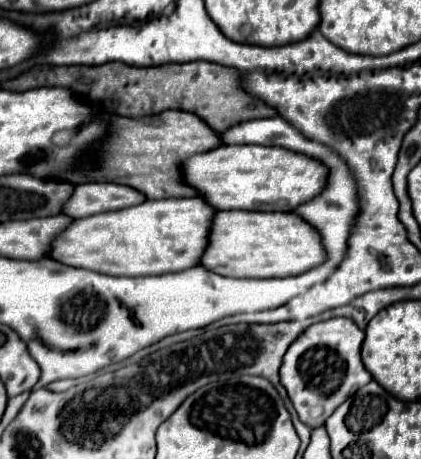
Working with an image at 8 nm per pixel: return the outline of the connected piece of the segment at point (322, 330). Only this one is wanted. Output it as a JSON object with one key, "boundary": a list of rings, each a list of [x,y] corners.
{"boundary":[[[332,318],[312,324],[282,356],[280,382],[286,388],[300,420],[308,428],[322,426],[344,400],[354,396],[358,388],[372,380],[372,374],[364,372],[364,364],[360,360],[362,340],[364,330],[360,330],[350,318]]]}

